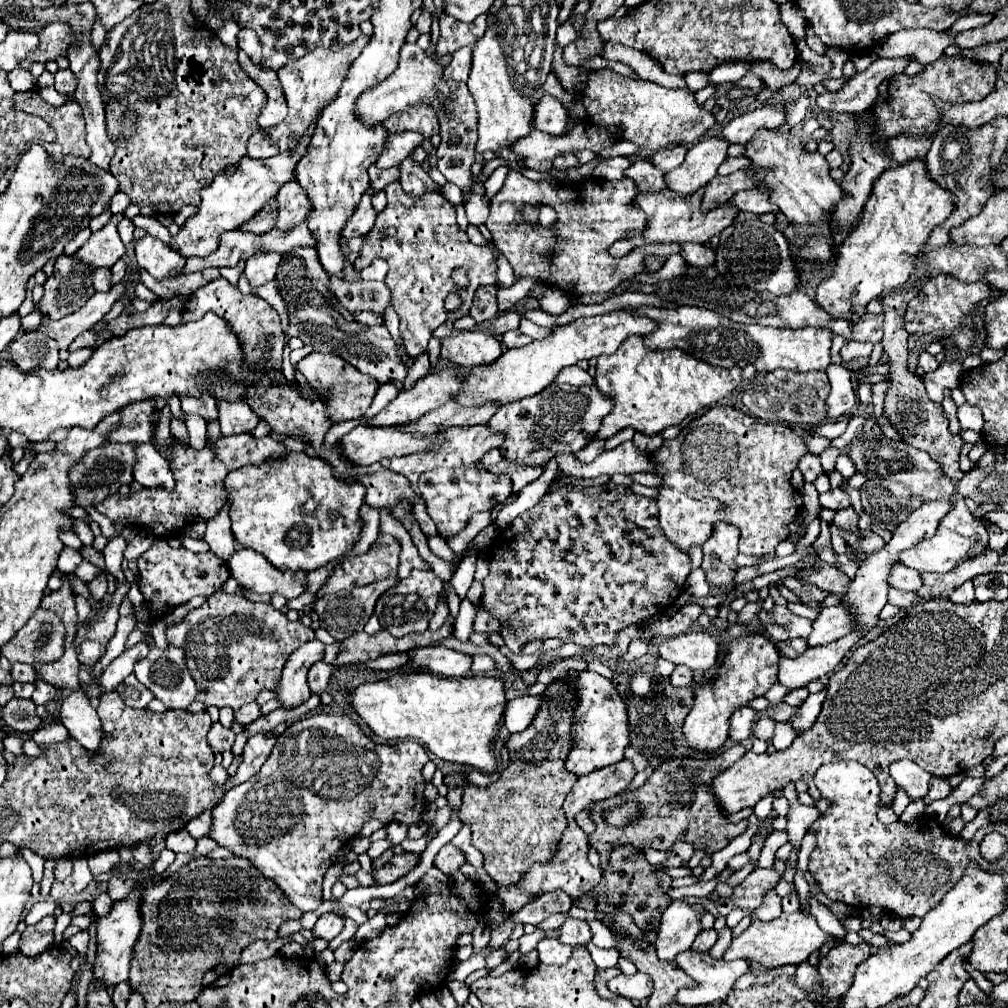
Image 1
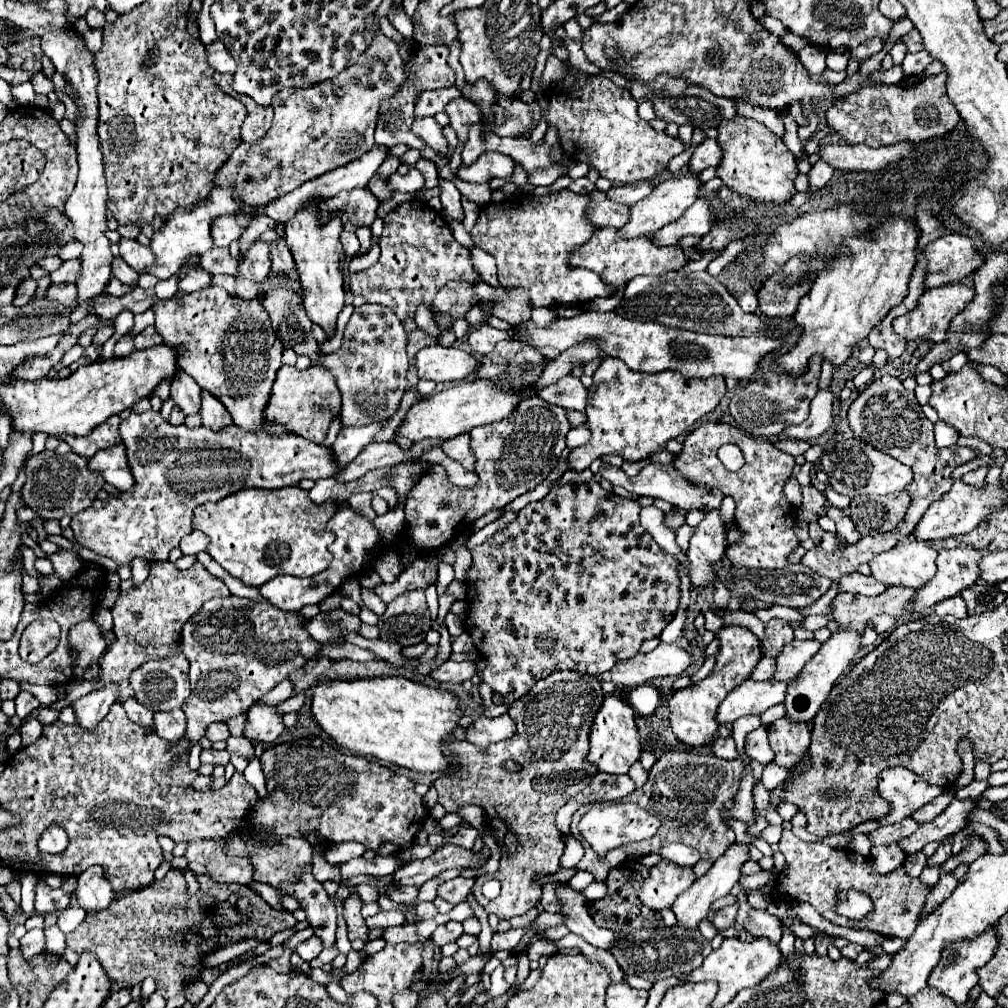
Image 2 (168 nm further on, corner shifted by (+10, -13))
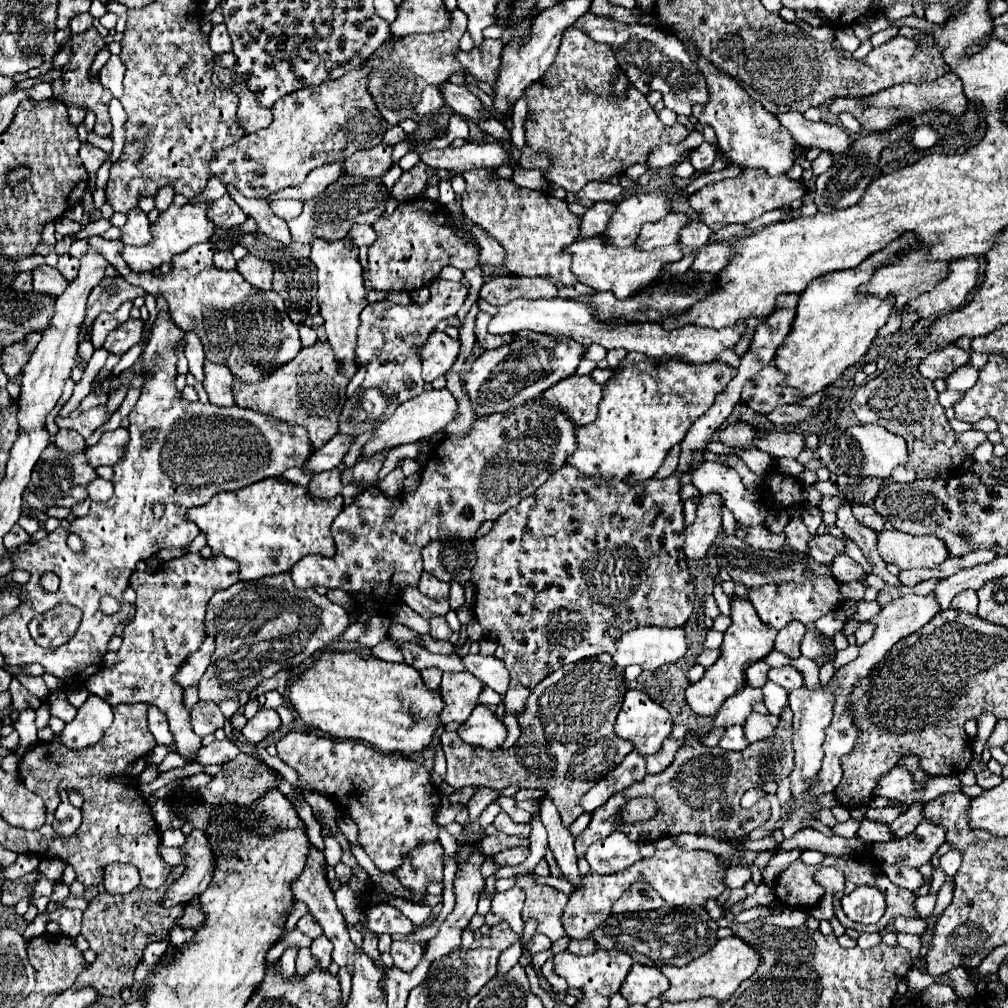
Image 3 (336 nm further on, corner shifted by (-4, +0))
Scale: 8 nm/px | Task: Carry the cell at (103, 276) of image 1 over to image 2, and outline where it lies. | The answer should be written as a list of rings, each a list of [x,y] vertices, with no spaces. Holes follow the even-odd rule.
[[[52,283],[46,297],[52,301],[60,301],[64,305],[72,305],[78,299],[76,283]]]

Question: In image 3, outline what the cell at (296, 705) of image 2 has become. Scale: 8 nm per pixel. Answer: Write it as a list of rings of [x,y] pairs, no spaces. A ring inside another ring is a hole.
[[[269,691],[267,693],[259,696],[259,708],[267,709],[277,709],[284,703],[284,698],[282,695],[278,694],[276,691]]]

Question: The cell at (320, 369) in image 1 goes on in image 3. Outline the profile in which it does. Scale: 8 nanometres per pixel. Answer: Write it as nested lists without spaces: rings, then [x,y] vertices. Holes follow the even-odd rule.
[[[316,342],[310,348],[302,348],[298,356],[278,366],[270,376],[260,382],[248,384],[234,380],[234,402],[254,412],[270,414],[286,424],[296,424],[308,430],[310,444],[314,450],[322,448],[338,430],[338,414],[346,402],[348,380],[338,370],[332,346],[328,342]]]

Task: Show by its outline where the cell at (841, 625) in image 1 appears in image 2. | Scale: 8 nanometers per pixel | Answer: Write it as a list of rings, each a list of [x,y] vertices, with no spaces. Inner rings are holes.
[[[810,639],[810,641],[790,641],[784,651],[776,657],[776,673],[772,679],[780,679],[780,681],[786,681],[786,679],[792,679],[800,673],[800,669],[816,655],[816,649],[820,649],[820,641],[816,639]]]

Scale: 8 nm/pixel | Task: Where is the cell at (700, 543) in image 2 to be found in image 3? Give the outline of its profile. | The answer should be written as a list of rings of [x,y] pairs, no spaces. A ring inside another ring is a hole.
[[[708,494],[702,496],[696,504],[696,520],[686,526],[686,542],[684,542],[684,554],[688,558],[700,560],[706,556],[710,546],[714,544],[718,530],[722,526],[722,516],[720,516],[720,506],[722,500],[718,494]]]

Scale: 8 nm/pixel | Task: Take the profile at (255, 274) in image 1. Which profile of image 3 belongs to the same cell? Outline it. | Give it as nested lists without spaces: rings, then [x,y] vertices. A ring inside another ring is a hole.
[[[274,200],[270,202],[270,208],[274,214],[285,221],[289,221],[302,212],[302,202],[300,200]]]

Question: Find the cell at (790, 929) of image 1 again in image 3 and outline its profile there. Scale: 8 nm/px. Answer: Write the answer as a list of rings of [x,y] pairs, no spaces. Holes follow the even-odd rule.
[[[736,936],[718,940],[714,944],[714,948],[710,948],[704,956],[694,958],[690,964],[678,968],[678,966],[662,966],[660,970],[664,972],[664,976],[668,976],[670,980],[670,988],[660,996],[662,1002],[670,1000],[670,1002],[680,1002],[680,1000],[698,1000],[702,996],[712,996],[720,1002],[728,1000],[734,990],[740,986],[740,982],[744,982],[746,978],[750,978],[756,968],[760,964],[760,956],[754,952],[754,948],[750,948],[746,942],[742,942]]]

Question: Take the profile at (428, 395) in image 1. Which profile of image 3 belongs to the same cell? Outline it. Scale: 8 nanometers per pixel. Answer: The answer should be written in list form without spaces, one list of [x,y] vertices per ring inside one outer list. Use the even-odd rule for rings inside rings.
[[[336,434],[320,450],[314,450],[310,454],[310,460],[306,460],[306,464],[302,468],[310,474],[318,474],[318,472],[324,472],[324,470],[338,468],[342,464],[344,454],[350,448],[350,444],[352,444],[352,436],[338,436]]]

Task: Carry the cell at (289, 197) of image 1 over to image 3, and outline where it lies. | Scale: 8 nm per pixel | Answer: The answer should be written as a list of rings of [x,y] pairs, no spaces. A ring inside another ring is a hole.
[[[246,256],[238,262],[238,272],[256,288],[270,290],[272,288],[272,266],[266,264],[266,260],[258,260],[252,256]]]

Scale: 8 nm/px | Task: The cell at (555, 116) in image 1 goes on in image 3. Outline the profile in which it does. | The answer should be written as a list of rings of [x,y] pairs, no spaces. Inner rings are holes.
[[[484,40],[480,46],[474,46],[470,52],[456,52],[456,58],[460,64],[478,80],[494,84],[498,64],[500,64],[500,54],[502,54],[504,42],[502,40]]]

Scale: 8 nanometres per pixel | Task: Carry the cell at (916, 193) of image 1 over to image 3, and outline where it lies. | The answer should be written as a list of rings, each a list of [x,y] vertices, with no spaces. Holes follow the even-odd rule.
[[[904,234],[896,240],[896,244],[884,248],[876,256],[866,258],[860,266],[852,270],[824,274],[808,284],[798,300],[792,330],[788,332],[786,340],[774,356],[776,368],[786,374],[782,386],[796,388],[802,392],[804,398],[808,398],[838,380],[846,368],[856,364],[868,352],[876,332],[886,324],[888,316],[892,314],[894,300],[880,300],[876,296],[858,294],[856,288],[872,278],[880,262],[894,260],[896,250],[906,246],[916,246],[916,236]]]

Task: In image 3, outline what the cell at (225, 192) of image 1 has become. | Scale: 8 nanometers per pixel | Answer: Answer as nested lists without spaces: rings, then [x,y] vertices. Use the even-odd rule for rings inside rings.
[[[188,202],[184,206],[172,204],[166,212],[162,212],[158,216],[158,220],[154,224],[150,224],[150,234],[152,234],[150,244],[124,246],[120,250],[120,254],[122,254],[124,262],[128,264],[128,268],[132,272],[154,272],[156,268],[160,268],[160,264],[168,262],[170,256],[186,252],[194,244],[206,242],[214,232],[214,224],[210,224],[210,220],[206,218],[206,210],[208,210],[208,202],[200,202],[200,204],[190,204]]]

